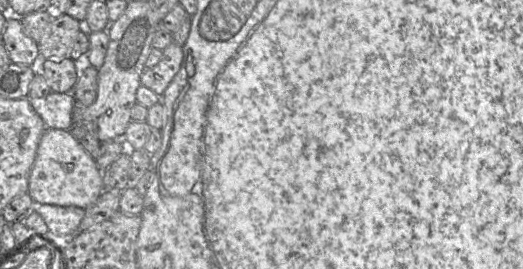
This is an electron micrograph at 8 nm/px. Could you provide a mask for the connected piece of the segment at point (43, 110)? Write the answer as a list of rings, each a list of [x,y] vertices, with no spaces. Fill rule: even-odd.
[[[51,92],[43,98],[28,98],[46,128],[70,130],[73,125],[75,99],[71,93]]]

